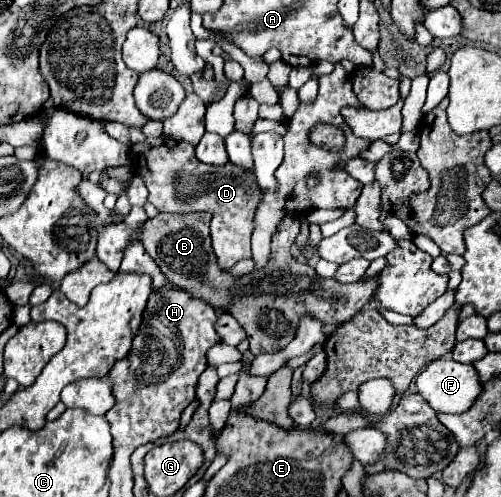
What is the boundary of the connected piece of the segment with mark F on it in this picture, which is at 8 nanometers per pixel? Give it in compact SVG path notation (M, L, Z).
M442 357L442 359L432 361L418 375L416 387L418 387L418 393L428 401L428 405L434 411L440 411L440 413L464 413L464 411L468 411L472 407L472 403L476 401L476 397L480 395L480 391L482 391L476 369L468 363L462 365L462 363L458 363L450 357Z

